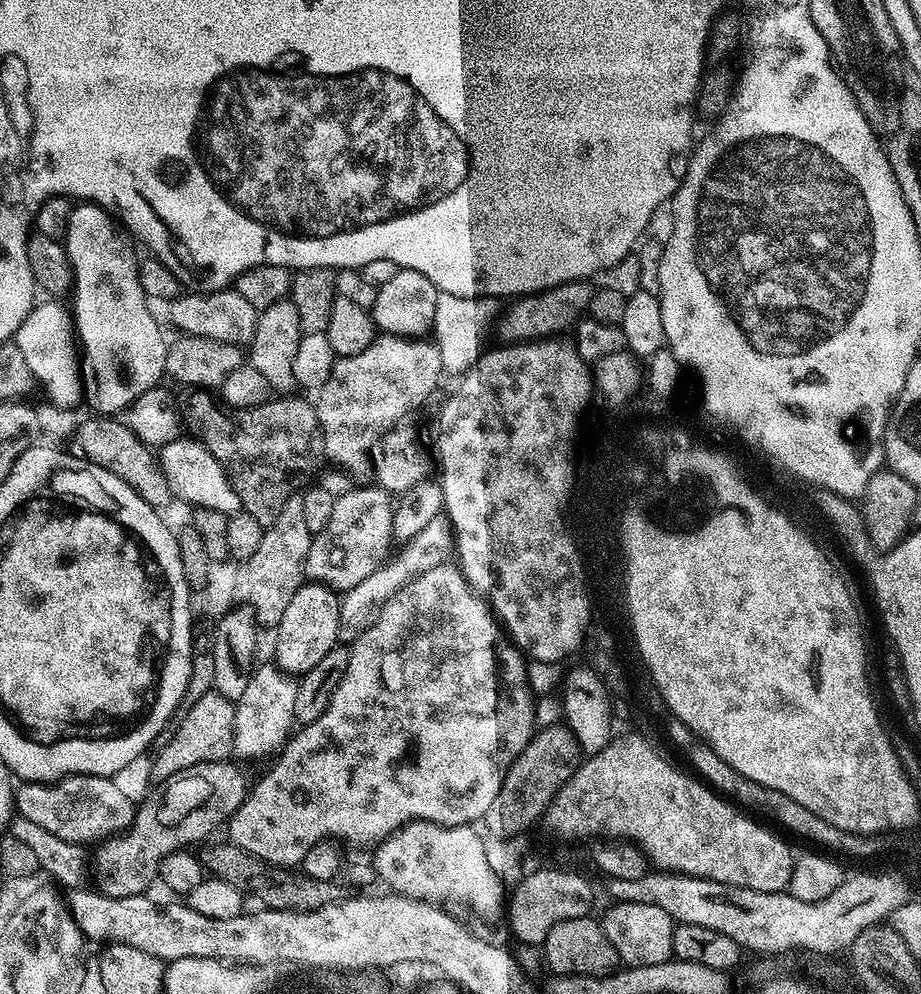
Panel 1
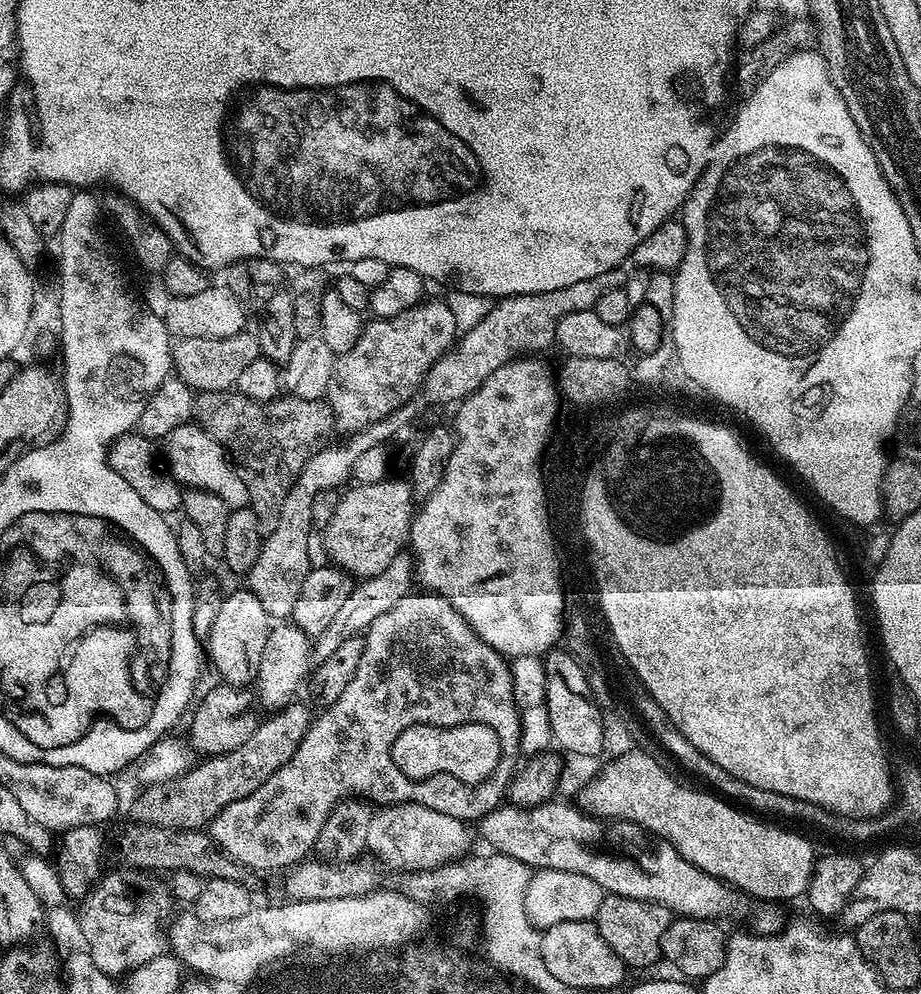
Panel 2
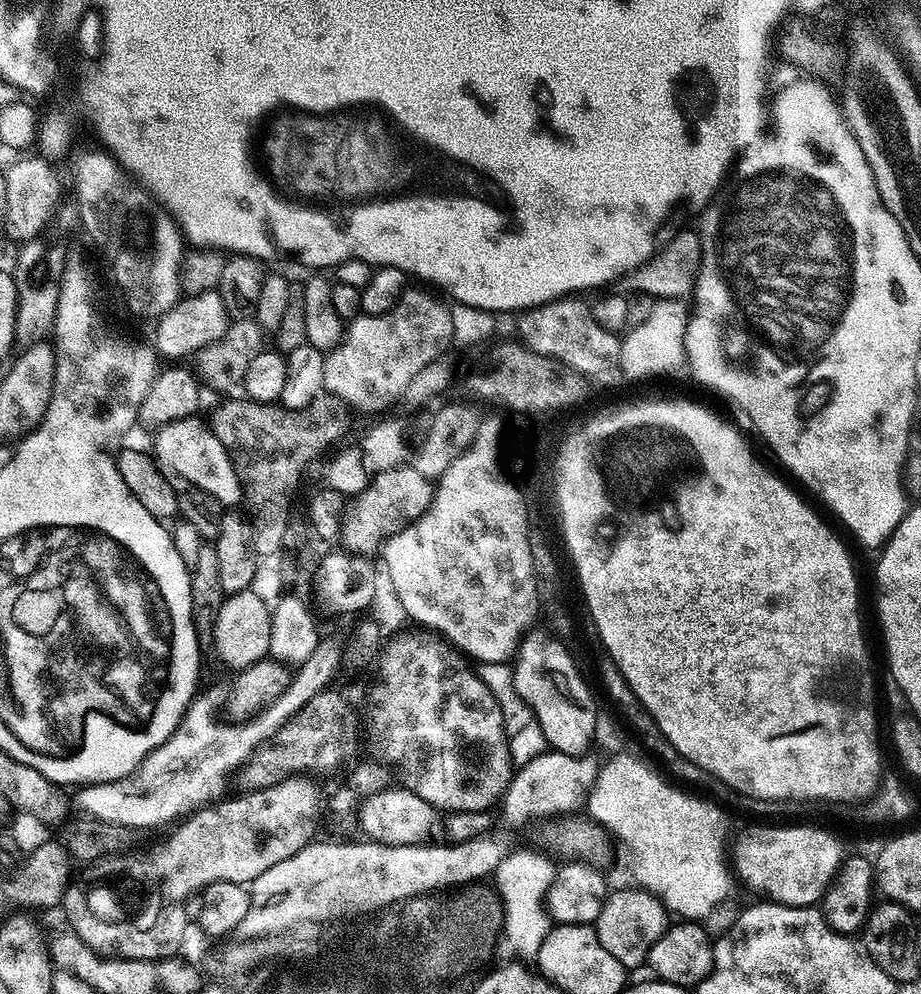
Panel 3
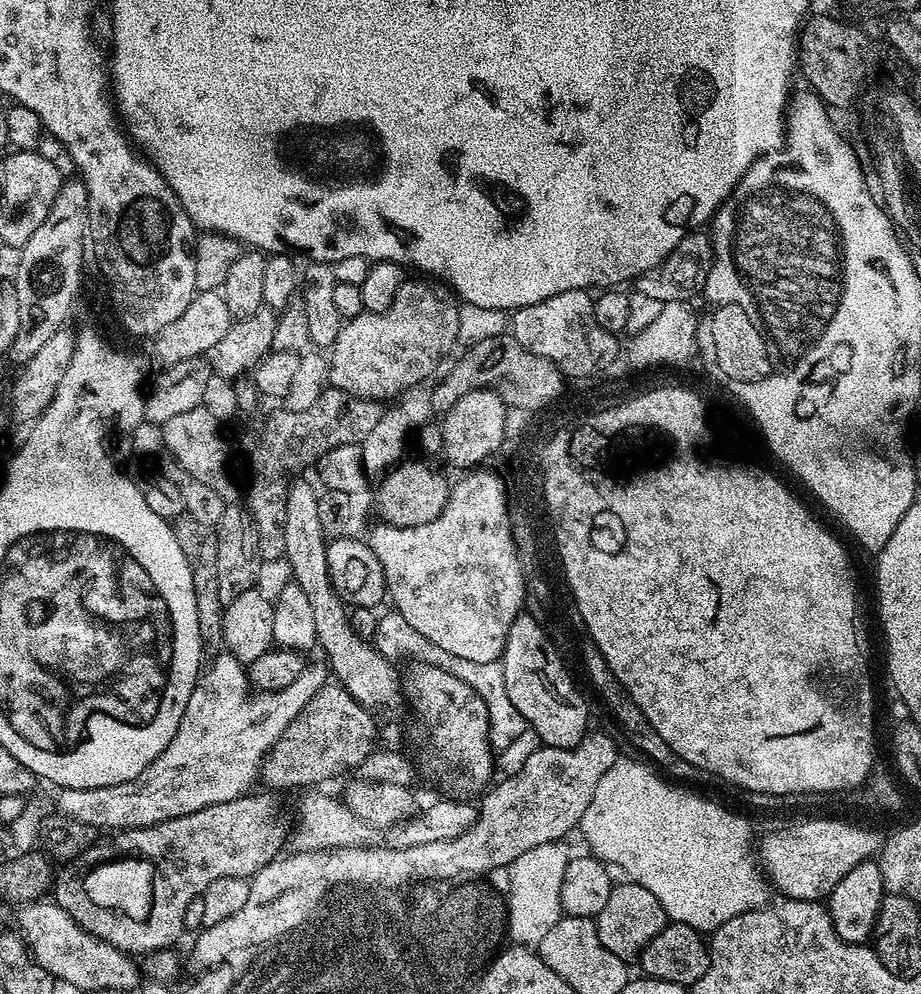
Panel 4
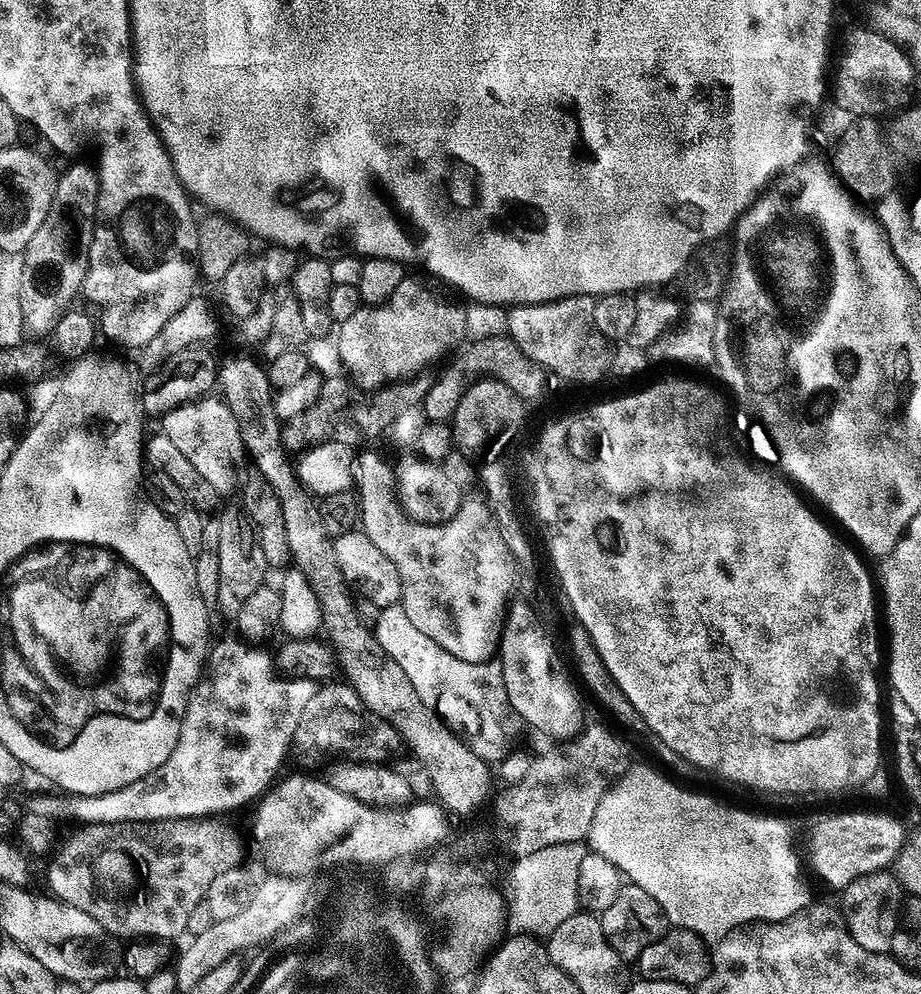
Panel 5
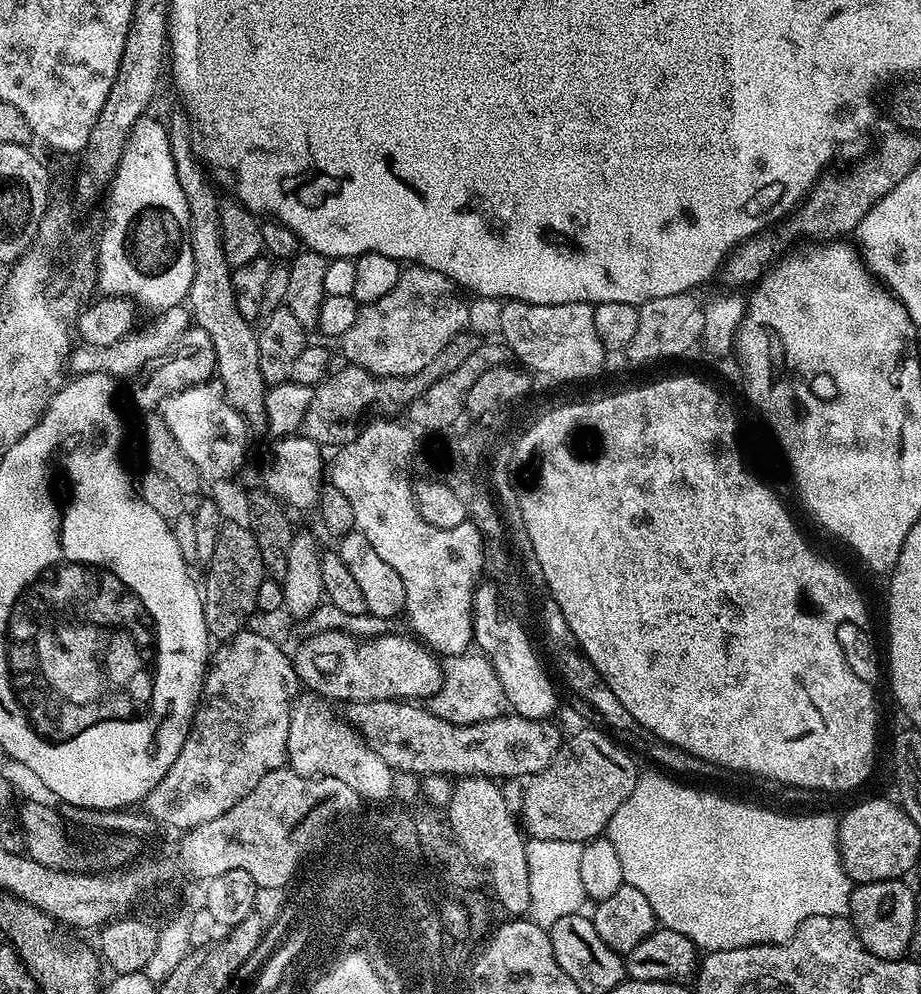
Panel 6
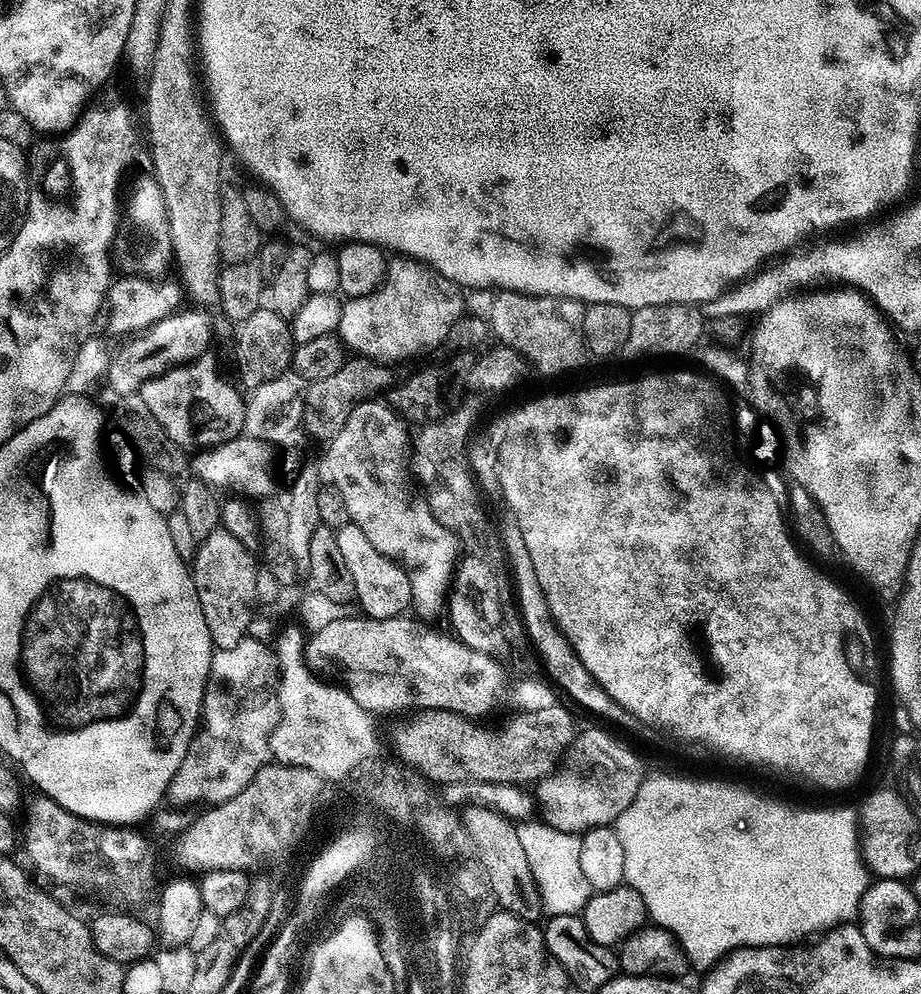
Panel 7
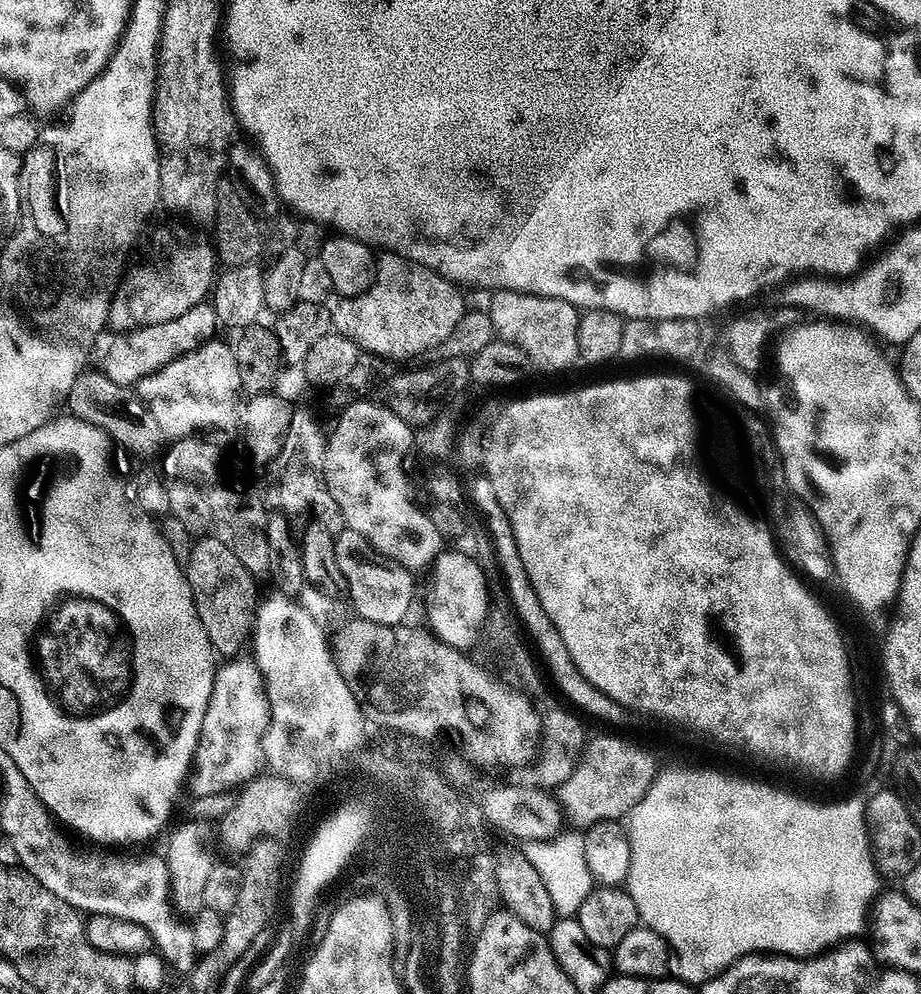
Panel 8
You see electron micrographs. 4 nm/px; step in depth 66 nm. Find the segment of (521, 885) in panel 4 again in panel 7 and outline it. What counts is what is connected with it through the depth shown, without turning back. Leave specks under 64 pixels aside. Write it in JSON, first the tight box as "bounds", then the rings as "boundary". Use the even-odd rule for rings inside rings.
{"bounds":[516,818,593,917],"boundary":[[[536,818],[519,821],[516,829],[539,888],[543,911],[549,917],[581,913],[593,891],[582,871],[580,836],[553,829]]]}

